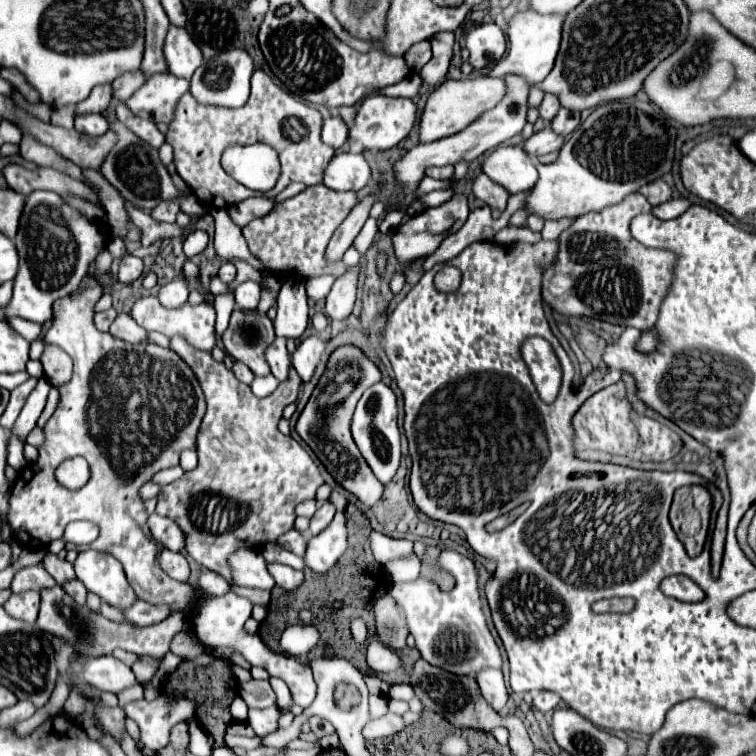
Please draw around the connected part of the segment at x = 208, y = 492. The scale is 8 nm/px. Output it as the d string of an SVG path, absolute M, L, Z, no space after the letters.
M170 340L170 348L192 368L196 374L204 396L206 396L206 416L200 426L198 436L198 466L182 478L166 484L160 488L156 514L168 516L178 522L178 526L184 530L186 540L194 540L194 554L190 554L200 566L222 574L230 582L230 570L228 570L228 556L236 552L242 546L254 548L264 546L268 542L276 542L276 538L294 526L294 508L304 502L312 500L316 496L318 486L324 482L318 465L312 460L308 452L290 436L284 436L278 430L278 422L282 418L282 410L292 404L300 390L300 376L294 368L290 368L290 378L280 382L278 390L266 398L256 398L250 392L248 384L242 384L232 370L228 370L224 364L216 362L210 352L200 352L196 348L188 348L184 340Z

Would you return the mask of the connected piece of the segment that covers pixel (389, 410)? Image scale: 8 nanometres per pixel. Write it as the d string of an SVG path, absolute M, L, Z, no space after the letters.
M378 382L362 394L362 398L356 406L356 412L354 412L354 420L352 420L352 436L356 438L356 444L362 452L362 456L366 458L368 466L372 468L374 476L382 484L388 484L400 466L398 406L396 406L396 396L388 384Z

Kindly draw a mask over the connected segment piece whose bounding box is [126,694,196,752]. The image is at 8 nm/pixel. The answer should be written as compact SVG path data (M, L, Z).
M160 694L152 702L138 700L126 706L126 716L140 728L142 746L156 752L168 744L170 728L182 720L192 720L194 714L194 700L174 699L168 694Z

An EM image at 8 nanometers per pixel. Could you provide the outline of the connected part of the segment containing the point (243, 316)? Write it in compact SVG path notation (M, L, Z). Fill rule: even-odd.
M234 310L230 326L222 334L226 352L252 368L256 376L266 376L270 372L264 360L264 348L274 340L274 326L266 314Z

